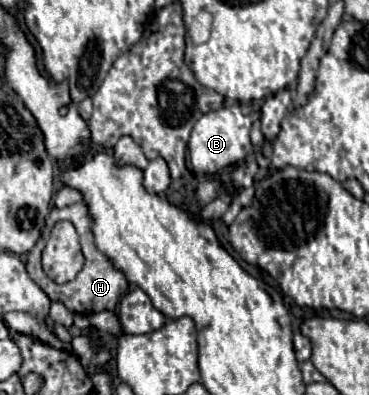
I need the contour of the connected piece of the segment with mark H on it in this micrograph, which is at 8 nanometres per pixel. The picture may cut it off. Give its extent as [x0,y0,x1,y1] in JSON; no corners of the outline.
[27,203,129,315]

